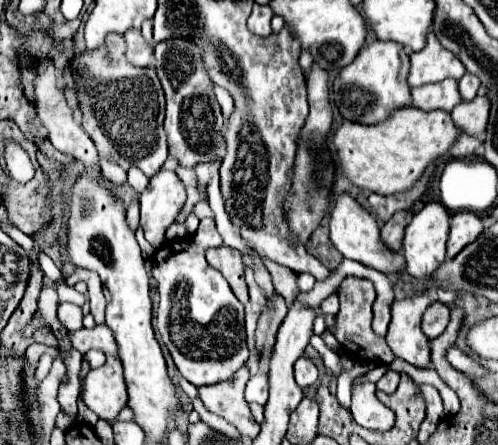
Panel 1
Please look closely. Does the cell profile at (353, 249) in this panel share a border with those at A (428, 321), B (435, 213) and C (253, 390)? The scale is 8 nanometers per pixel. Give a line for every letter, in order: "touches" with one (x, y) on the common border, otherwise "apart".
A: apart
B: touches (402, 260)
C: apart

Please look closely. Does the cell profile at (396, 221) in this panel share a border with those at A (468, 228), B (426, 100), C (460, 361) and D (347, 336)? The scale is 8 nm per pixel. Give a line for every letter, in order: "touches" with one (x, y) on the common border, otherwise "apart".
A: apart
B: apart
C: apart
D: apart

